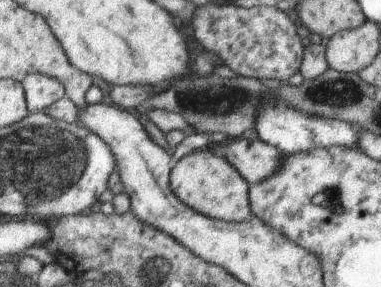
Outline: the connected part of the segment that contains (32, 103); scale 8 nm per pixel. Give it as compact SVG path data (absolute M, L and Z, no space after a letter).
M29 74L22 84L25 86L27 103L32 113L43 111L67 96L64 84L48 75Z

